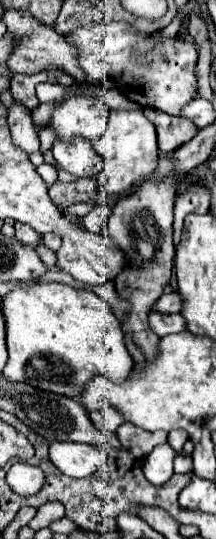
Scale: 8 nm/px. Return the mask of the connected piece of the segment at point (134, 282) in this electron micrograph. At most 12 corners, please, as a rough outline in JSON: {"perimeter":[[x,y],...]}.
{"perimeter":[[173,192],[121,198],[107,234],[123,248],[113,284],[123,334],[155,356],[149,312],[173,272]]}

